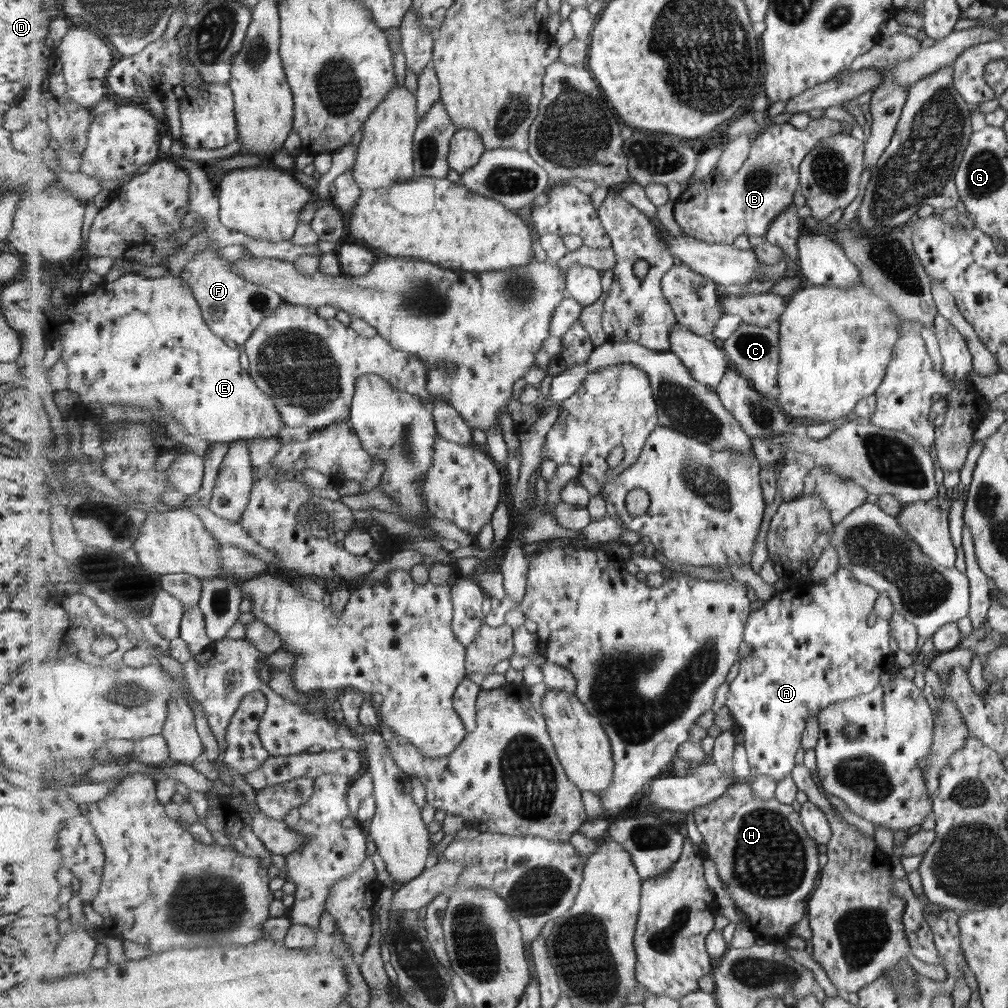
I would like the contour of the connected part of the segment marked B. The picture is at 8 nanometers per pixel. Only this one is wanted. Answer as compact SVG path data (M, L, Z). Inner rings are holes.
M825 116L820 119L812 120L805 129L795 129L787 123L779 125L768 125L764 130L758 131L753 138L753 146L749 153L749 158L741 167L741 170L735 174L731 180L725 180L721 174L711 173L707 178L695 182L694 186L689 186L674 203L674 218L682 227L683 232L687 235L695 236L703 242L711 242L713 244L732 245L737 236L757 235L764 237L771 226L771 222L775 222L777 216L781 216L793 202L795 202L795 192L799 190L800 166L807 157L807 154L821 144L823 140L835 136L835 134L851 134L851 128L845 127L840 121L832 120ZM767 148L769 158L775 162L761 162L761 150Z

